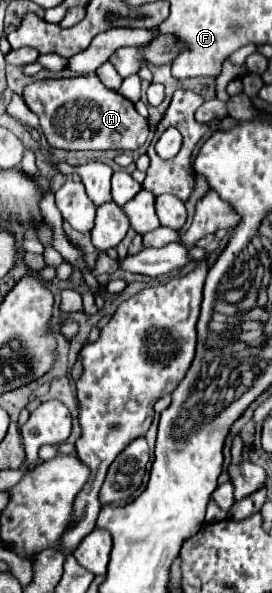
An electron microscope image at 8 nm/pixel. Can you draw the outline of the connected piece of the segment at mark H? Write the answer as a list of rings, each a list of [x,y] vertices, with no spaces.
[[[97,74],[65,78],[65,80],[39,80],[23,90],[23,98],[31,112],[39,116],[41,130],[51,148],[103,148],[103,150],[139,150],[147,140],[147,120],[137,114],[131,100],[115,90],[109,90]]]

